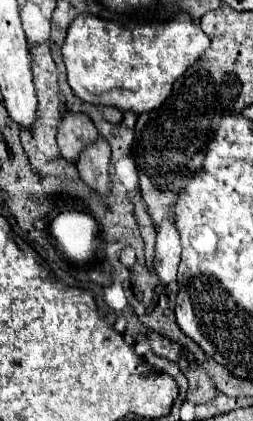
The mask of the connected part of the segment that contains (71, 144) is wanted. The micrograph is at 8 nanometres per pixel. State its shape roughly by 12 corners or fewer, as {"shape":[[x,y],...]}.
{"shape":[[66,114],[58,128],[58,148],[72,164],[98,140],[84,114]]}

